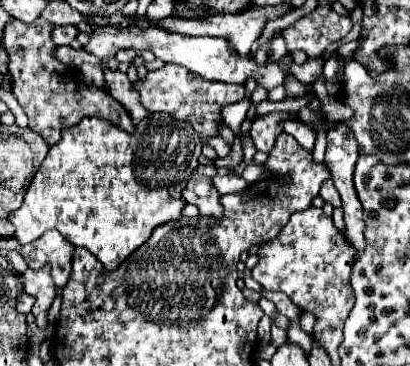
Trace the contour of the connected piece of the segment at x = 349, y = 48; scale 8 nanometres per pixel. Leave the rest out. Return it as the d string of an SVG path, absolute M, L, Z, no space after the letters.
M355 39L355 41L349 41L349 43L343 43L339 49L337 49L337 55L335 57L343 57L343 59L351 59L355 49L361 45L361 39Z

